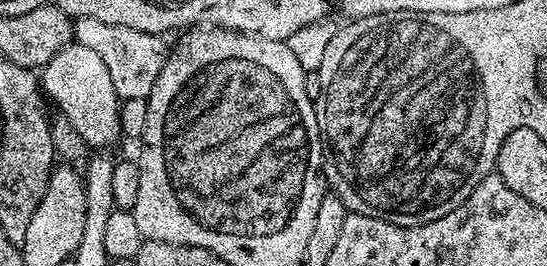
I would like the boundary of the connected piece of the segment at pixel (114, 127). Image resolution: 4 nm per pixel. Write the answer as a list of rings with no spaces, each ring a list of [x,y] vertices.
[[[73,42],[58,57],[42,68],[42,90],[61,116],[74,125],[84,142],[92,149],[108,149],[115,139],[121,138],[120,104],[110,72],[105,62],[86,45]]]

